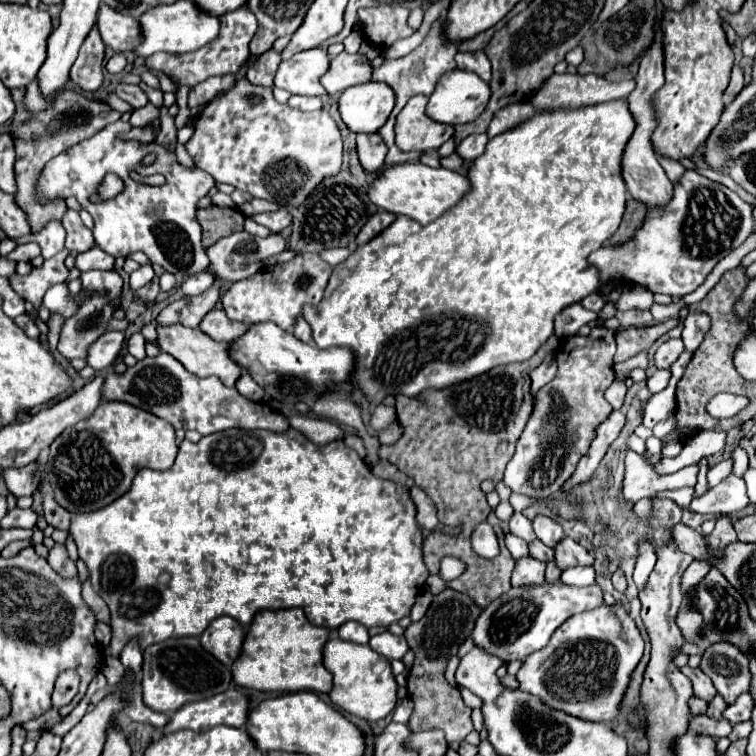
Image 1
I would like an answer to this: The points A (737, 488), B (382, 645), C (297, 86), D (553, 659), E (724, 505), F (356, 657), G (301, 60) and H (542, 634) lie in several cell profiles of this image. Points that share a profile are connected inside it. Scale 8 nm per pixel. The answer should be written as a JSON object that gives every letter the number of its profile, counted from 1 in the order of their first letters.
{"A":1,"B":2,"C":3,"D":4,"E":1,"F":5,"G":3,"H":6}

